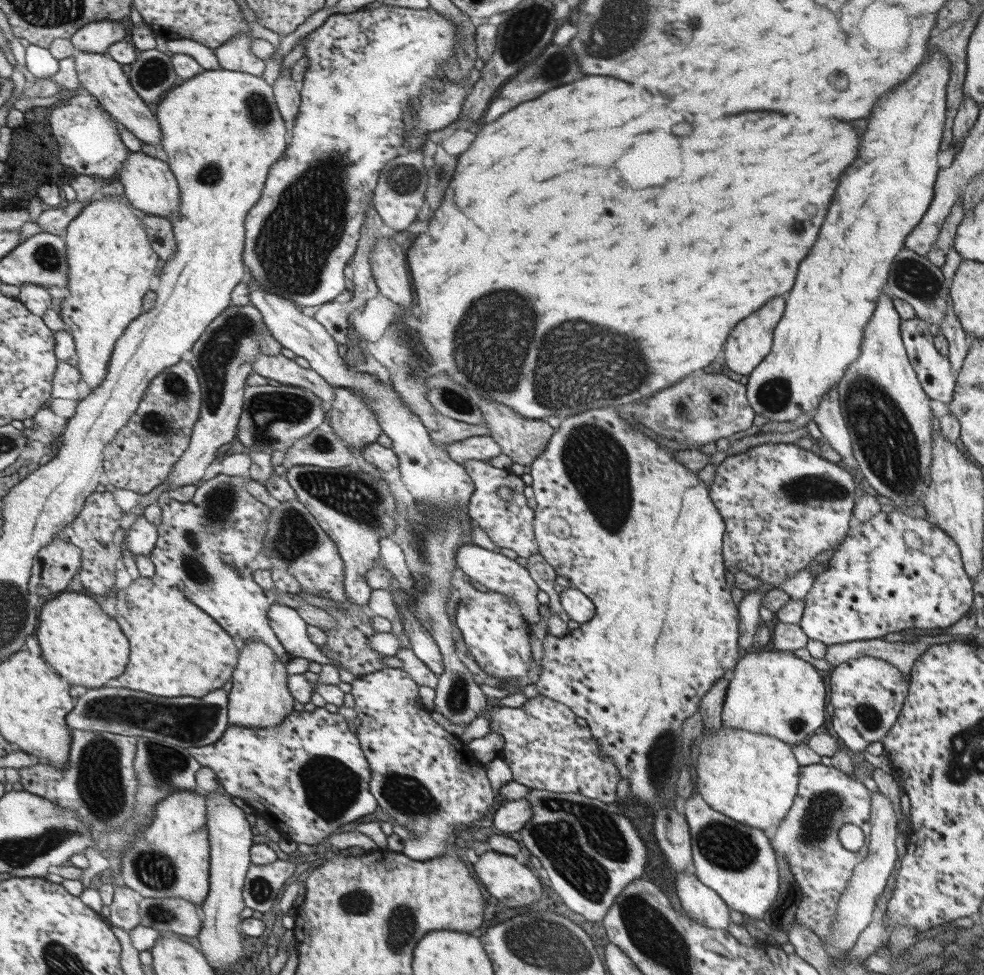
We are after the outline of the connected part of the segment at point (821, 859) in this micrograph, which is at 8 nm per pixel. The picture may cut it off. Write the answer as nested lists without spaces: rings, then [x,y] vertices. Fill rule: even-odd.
[[[824,764],[801,766],[798,792],[786,818],[775,829],[773,849],[786,859],[801,891],[795,920],[821,936],[830,936],[830,924],[836,918],[840,894],[847,889],[855,868],[867,856],[867,846],[851,851],[840,839],[839,829],[843,824],[859,826],[869,839],[871,829],[872,792],[854,774],[849,775]]]

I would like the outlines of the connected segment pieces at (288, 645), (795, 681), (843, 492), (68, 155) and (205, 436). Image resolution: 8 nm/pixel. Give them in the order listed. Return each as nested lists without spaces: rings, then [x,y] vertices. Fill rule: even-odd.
[[[275,604],[270,614],[270,624],[288,652],[294,657],[319,662],[323,666],[332,664],[322,647],[316,646],[308,632],[308,622],[300,616],[296,608],[284,604]]]
[[[774,649],[758,654],[749,651],[737,665],[734,678],[730,678],[721,712],[721,723],[726,728],[767,734],[786,744],[801,744],[802,740],[806,740],[806,736],[812,736],[816,728],[824,724],[824,706],[826,706],[826,686],[814,666],[797,658],[790,651]]]
[[[764,443],[746,452],[726,457],[717,466],[714,482],[709,486],[713,502],[725,519],[725,563],[738,566],[764,584],[778,586],[797,576],[814,556],[824,550],[836,550],[850,533],[850,514],[856,498],[856,482],[840,466],[816,456],[810,450],[792,443]],[[828,500],[840,500],[842,510],[830,508]]]
[[[84,86],[80,88],[80,98],[68,99],[65,105],[53,110],[50,122],[61,147],[61,163],[74,169],[79,175],[112,178],[121,171],[124,163],[133,154],[122,140],[121,128],[115,117]]]
[[[233,305],[209,326],[205,336],[193,348],[191,363],[198,370],[198,374],[201,374],[205,404],[194,431],[192,444],[168,480],[168,490],[204,480],[209,474],[209,468],[218,461],[218,450],[240,436],[249,388],[248,378],[256,371],[255,360],[264,353],[260,346],[261,340],[267,334],[273,332],[266,322],[265,314],[256,305]]]

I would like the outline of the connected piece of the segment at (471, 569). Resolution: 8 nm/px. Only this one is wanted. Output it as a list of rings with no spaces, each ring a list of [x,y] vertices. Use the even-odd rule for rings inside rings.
[[[473,543],[464,544],[456,549],[456,563],[471,580],[480,582],[489,591],[505,594],[509,600],[514,599],[529,625],[536,625],[540,622],[540,614],[538,614],[538,608],[540,608],[538,592],[540,590],[526,568],[522,568],[520,564],[516,564],[514,560],[510,560],[509,557],[496,550],[490,551]]]

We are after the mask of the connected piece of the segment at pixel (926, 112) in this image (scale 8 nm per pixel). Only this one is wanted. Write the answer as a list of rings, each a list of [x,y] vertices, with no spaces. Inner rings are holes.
[[[935,50],[934,54],[930,54],[920,68],[922,70],[918,70],[918,74],[914,74],[914,78],[908,78],[902,86],[898,86],[898,90],[886,94],[886,98],[882,98],[882,102],[878,102],[878,110],[874,110],[874,114],[870,116],[870,124],[868,124],[866,132],[862,134],[862,138],[866,138],[866,150],[862,150],[862,162],[858,162],[858,166],[854,166],[854,170],[850,170],[850,174],[846,174],[846,178],[842,178],[842,190],[838,190],[838,202],[850,202],[850,204],[834,204],[834,210],[830,210],[830,222],[826,222],[826,230],[822,230],[822,242],[818,242],[818,246],[814,246],[814,254],[810,254],[810,258],[806,258],[806,266],[802,266],[802,278],[798,278],[798,286],[794,286],[794,294],[788,294],[788,298],[786,298],[786,302],[790,302],[790,310],[785,310],[786,318],[781,318],[782,326],[778,326],[778,346],[774,346],[774,354],[770,354],[770,358],[766,358],[766,362],[762,362],[762,366],[757,366],[758,370],[753,370],[754,374],[748,375],[746,386],[750,386],[750,403],[754,402],[754,410],[758,410],[760,416],[764,416],[772,422],[794,422],[802,414],[814,415],[814,411],[818,410],[818,405],[823,402],[823,396],[833,386],[837,388],[846,369],[860,356],[864,331],[876,310],[882,288],[888,282],[890,265],[904,248],[904,238],[919,225],[928,206],[932,203],[934,182],[936,182],[936,174],[940,170],[938,150],[940,150],[945,127],[950,63],[941,52]]]

